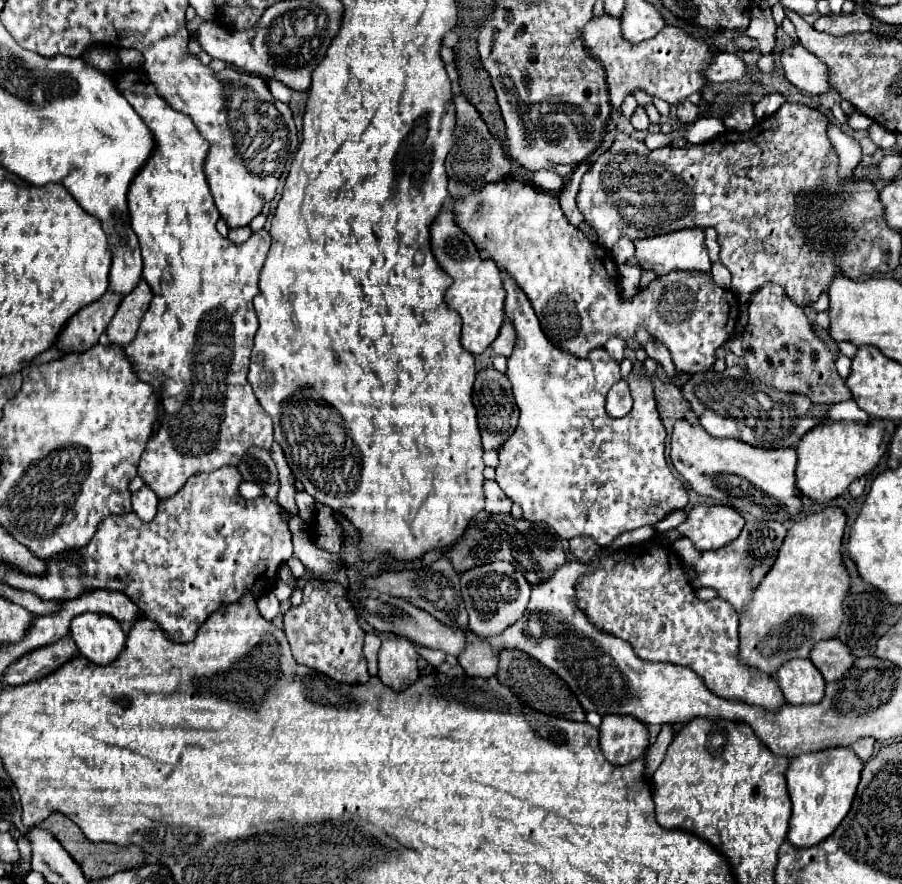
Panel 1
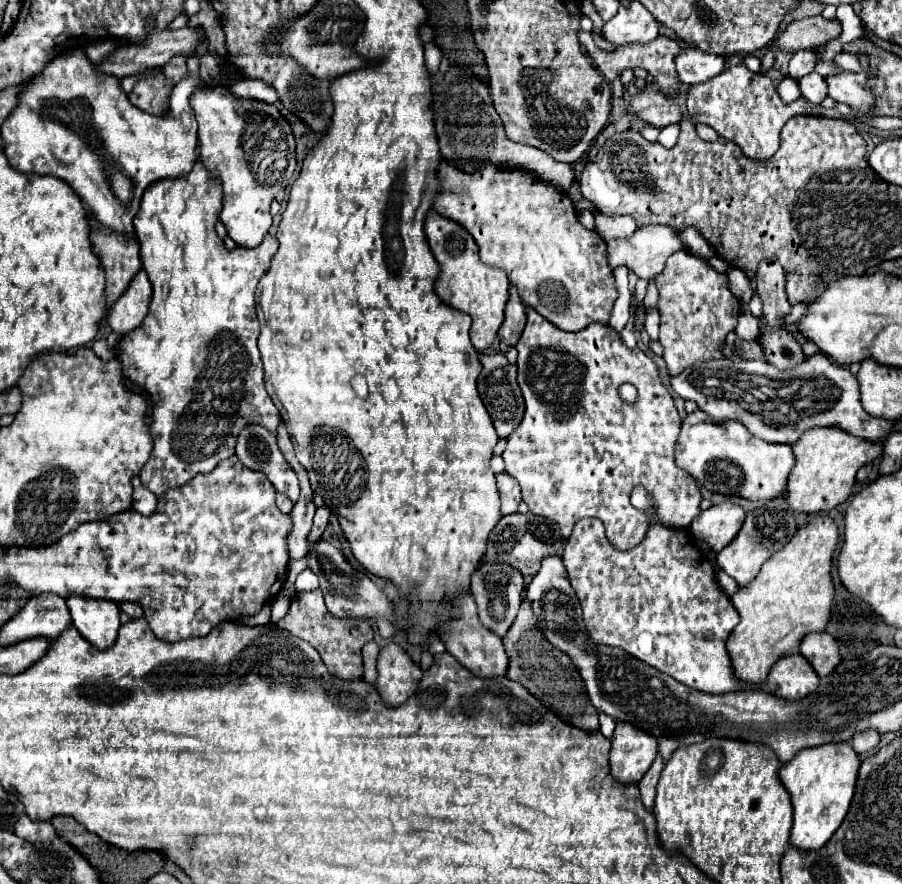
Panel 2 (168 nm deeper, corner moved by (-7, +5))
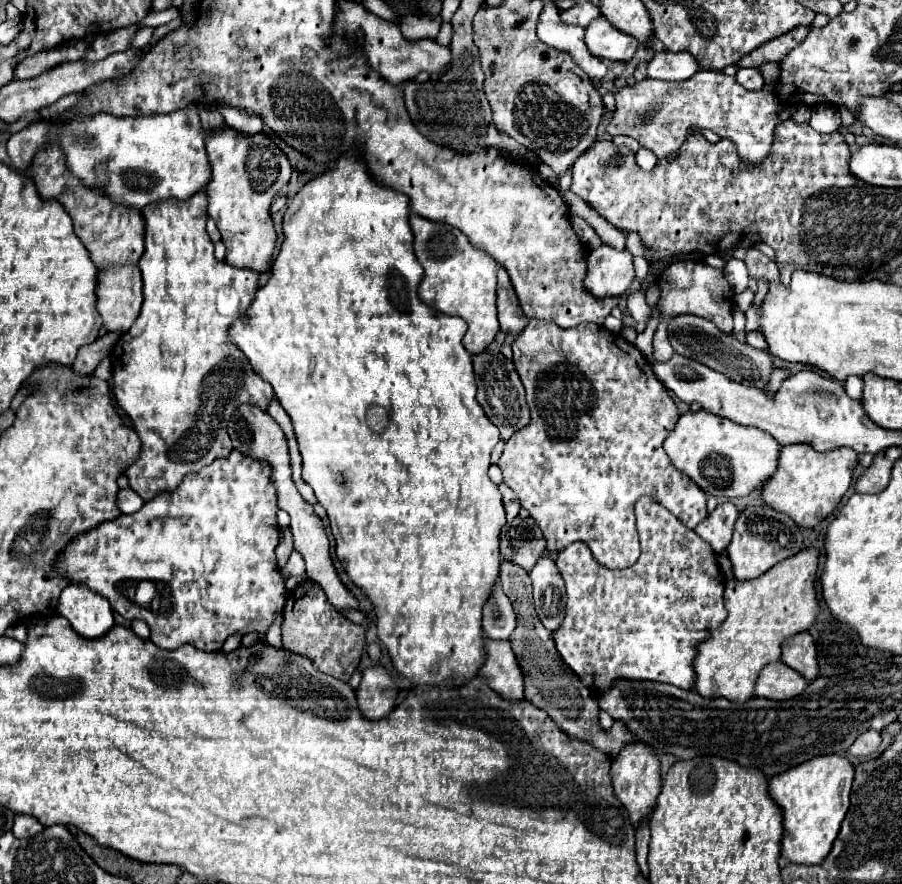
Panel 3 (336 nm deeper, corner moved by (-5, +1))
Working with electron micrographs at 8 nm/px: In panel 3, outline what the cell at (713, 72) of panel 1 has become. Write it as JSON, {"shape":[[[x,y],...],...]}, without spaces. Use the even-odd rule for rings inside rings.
{"shape":[[[655,52],[653,60],[647,64],[647,76],[659,80],[687,80],[699,70],[697,60],[687,52]]]}

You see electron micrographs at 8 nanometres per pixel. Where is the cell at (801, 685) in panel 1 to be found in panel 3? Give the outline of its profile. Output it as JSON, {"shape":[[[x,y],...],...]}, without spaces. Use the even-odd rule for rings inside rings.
{"shape":[[[783,662],[767,664],[755,684],[755,696],[769,700],[789,700],[805,690],[807,680]]]}

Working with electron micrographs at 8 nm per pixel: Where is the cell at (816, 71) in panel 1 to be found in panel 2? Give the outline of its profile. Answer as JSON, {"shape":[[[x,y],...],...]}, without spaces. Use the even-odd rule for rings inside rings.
{"shape":[[[839,68],[837,74],[825,76],[827,88],[829,88],[829,96],[835,102],[845,102],[851,108],[855,108],[859,114],[873,114],[869,110],[869,106],[873,104],[873,96],[865,78],[865,72],[849,72]]]}

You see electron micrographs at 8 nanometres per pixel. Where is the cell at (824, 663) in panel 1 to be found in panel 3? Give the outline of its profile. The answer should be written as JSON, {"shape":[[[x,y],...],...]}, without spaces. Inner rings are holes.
{"shape":[[[801,632],[789,636],[781,646],[781,662],[797,670],[805,680],[815,680],[819,674],[817,668],[817,650],[813,636],[809,632]]]}

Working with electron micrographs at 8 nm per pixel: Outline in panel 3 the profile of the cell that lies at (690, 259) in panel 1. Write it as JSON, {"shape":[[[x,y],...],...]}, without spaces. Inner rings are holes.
{"shape":[[[603,244],[589,252],[589,268],[585,274],[585,290],[595,298],[611,298],[627,292],[635,278],[633,256],[629,250],[615,250]]]}

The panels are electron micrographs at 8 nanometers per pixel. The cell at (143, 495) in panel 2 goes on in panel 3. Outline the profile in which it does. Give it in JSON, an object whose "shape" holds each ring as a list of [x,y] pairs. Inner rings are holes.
{"shape":[[[125,488],[125,490],[119,490],[119,492],[117,492],[117,508],[119,508],[123,514],[133,514],[133,512],[137,512],[141,506],[143,506],[143,500],[141,500],[139,494],[133,492],[131,488]]]}

